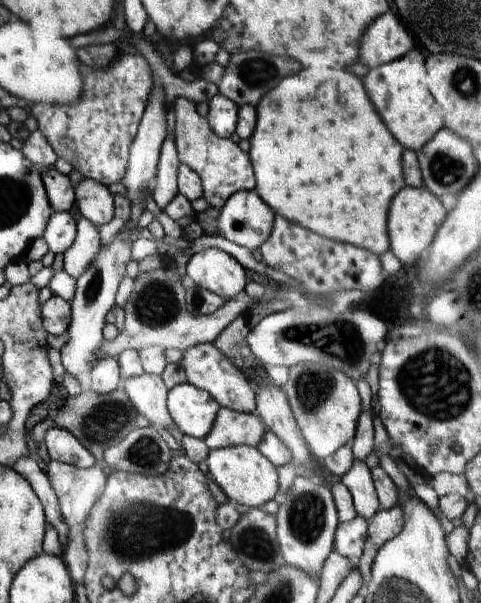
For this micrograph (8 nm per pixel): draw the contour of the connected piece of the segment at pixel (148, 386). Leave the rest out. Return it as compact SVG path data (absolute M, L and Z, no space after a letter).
M144 373L141 377L123 379L121 387L139 415L147 417L153 427L169 429L175 424L167 409L168 390L161 375Z

